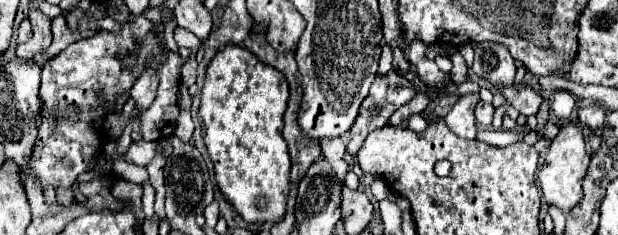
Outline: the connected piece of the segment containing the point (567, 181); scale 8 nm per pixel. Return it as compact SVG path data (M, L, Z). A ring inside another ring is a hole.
M570 123L566 127L562 127L560 135L552 139L544 167L540 169L540 175L538 175L546 203L552 207L558 207L564 213L570 213L576 207L576 203L580 203L580 199L584 195L582 181L584 181L584 177L588 173L588 165L590 165L590 155L586 153L584 145L586 145L586 141L576 125Z

